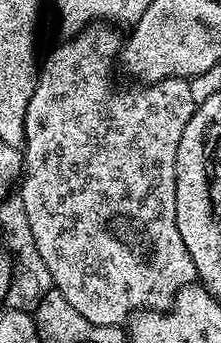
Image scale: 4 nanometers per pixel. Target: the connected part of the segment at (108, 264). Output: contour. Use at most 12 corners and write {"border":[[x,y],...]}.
{"border":[[122,36],[37,72],[19,201],[97,326],[197,279],[189,79],[117,87]]}

